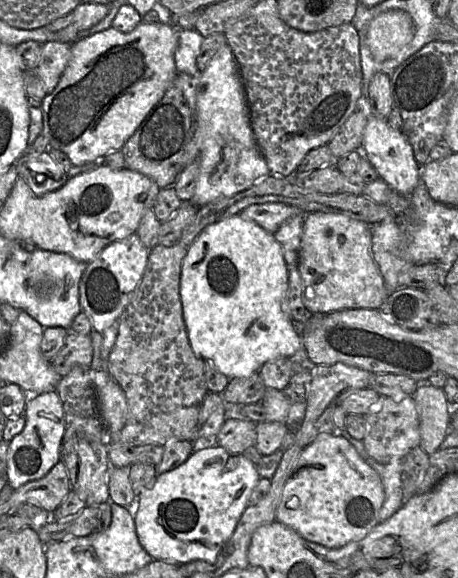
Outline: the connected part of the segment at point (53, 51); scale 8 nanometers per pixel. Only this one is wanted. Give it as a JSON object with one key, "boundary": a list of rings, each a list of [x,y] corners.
{"boundary":[[[47,41],[42,44],[39,63],[34,70],[42,80],[46,94],[53,91],[64,72],[70,56],[72,44],[59,41]]]}

